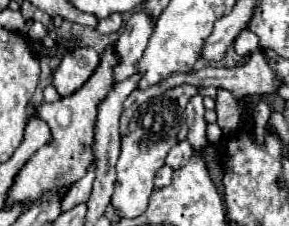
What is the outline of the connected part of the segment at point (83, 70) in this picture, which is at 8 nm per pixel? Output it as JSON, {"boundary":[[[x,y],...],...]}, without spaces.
{"boundary":[[[75,47],[57,65],[51,75],[53,87],[61,97],[75,93],[99,65],[99,53],[93,47]]]}

